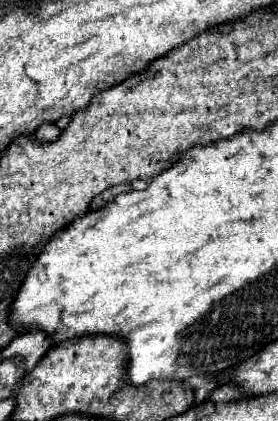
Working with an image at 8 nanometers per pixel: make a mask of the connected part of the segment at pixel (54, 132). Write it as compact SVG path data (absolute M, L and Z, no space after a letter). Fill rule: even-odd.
M42 123L34 135L40 141L56 141L56 137L60 135L60 129L56 123Z

